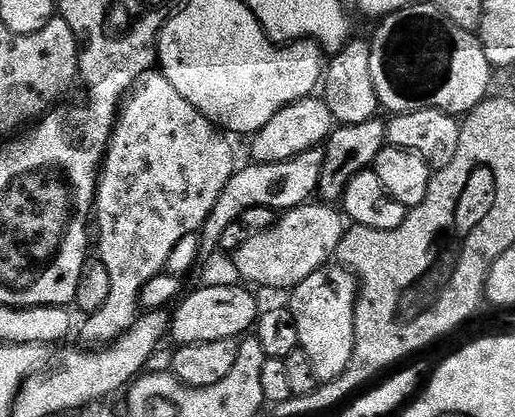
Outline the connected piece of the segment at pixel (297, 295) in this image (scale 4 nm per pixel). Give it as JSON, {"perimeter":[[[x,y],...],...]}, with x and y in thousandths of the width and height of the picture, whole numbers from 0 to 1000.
{"perimeter":[[[662,638],[623,643],[606,667],[590,667],[561,703],[559,736],[575,763],[579,832],[598,849],[606,887],[621,916],[650,911],[676,887],[687,847],[687,727],[699,683],[685,652]]]}

